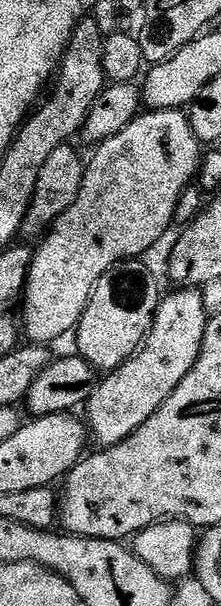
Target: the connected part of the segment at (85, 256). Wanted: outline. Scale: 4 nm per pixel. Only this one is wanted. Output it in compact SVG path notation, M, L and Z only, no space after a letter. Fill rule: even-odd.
M153 110L141 113L127 128L122 132L118 132L118 136L107 138L105 142L99 143L95 150L96 155L92 159L87 159L84 168L84 179L82 180L81 191L78 192L78 198L74 200L73 206L53 223L43 240L39 243L39 245L41 244L40 248L38 246L35 249L32 257L32 268L28 273L28 284L22 299L24 318L28 321L26 324L23 323L22 330L29 343L53 344L52 342L66 337L67 334L69 337L75 331L76 325L82 320L82 316L90 304L90 296L94 292L98 280L102 280L102 276L106 276L106 272L112 269L113 266L144 256L140 254L146 253L167 232L168 225L174 222L176 218L176 206L179 204L180 197L183 196L186 189L193 185L202 161L202 143L192 130L192 125L188 123L188 115L184 110Z

